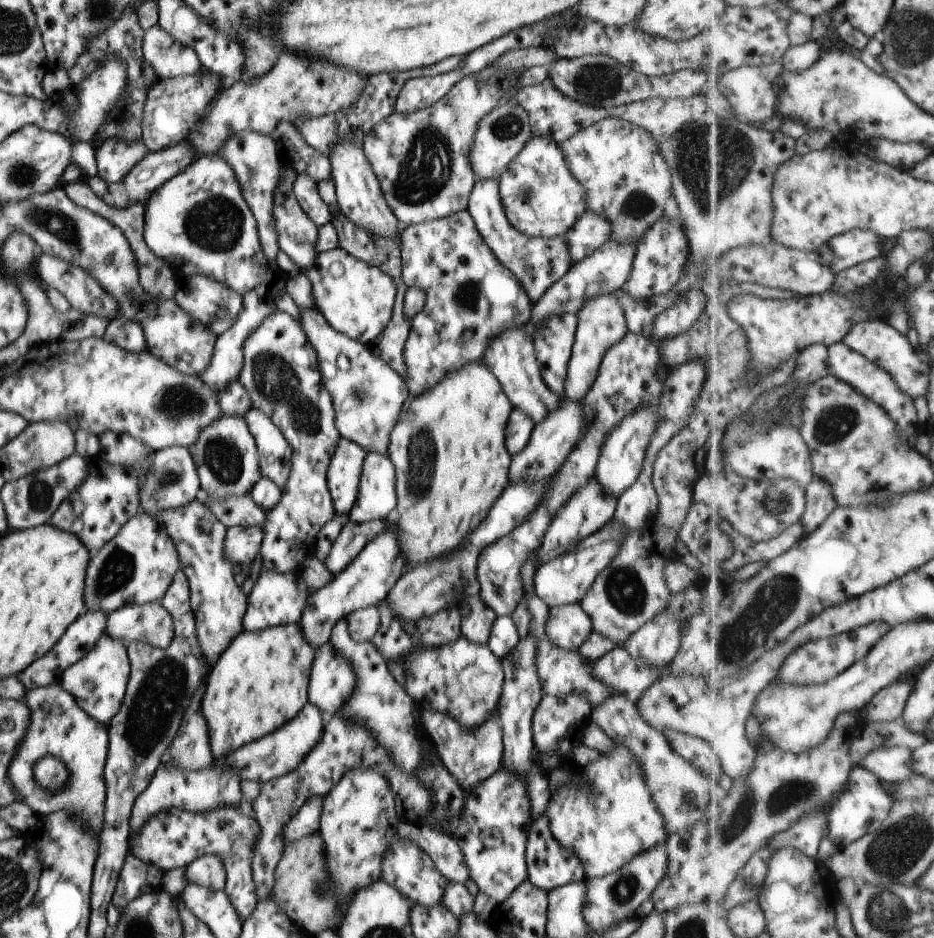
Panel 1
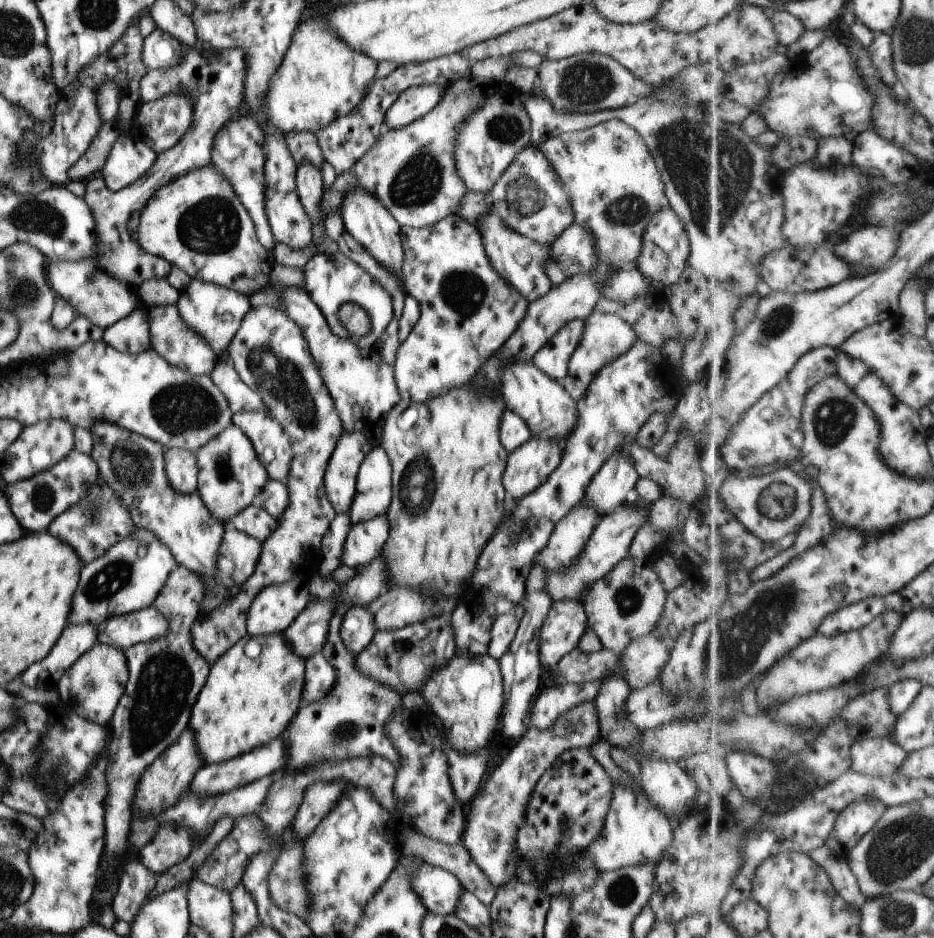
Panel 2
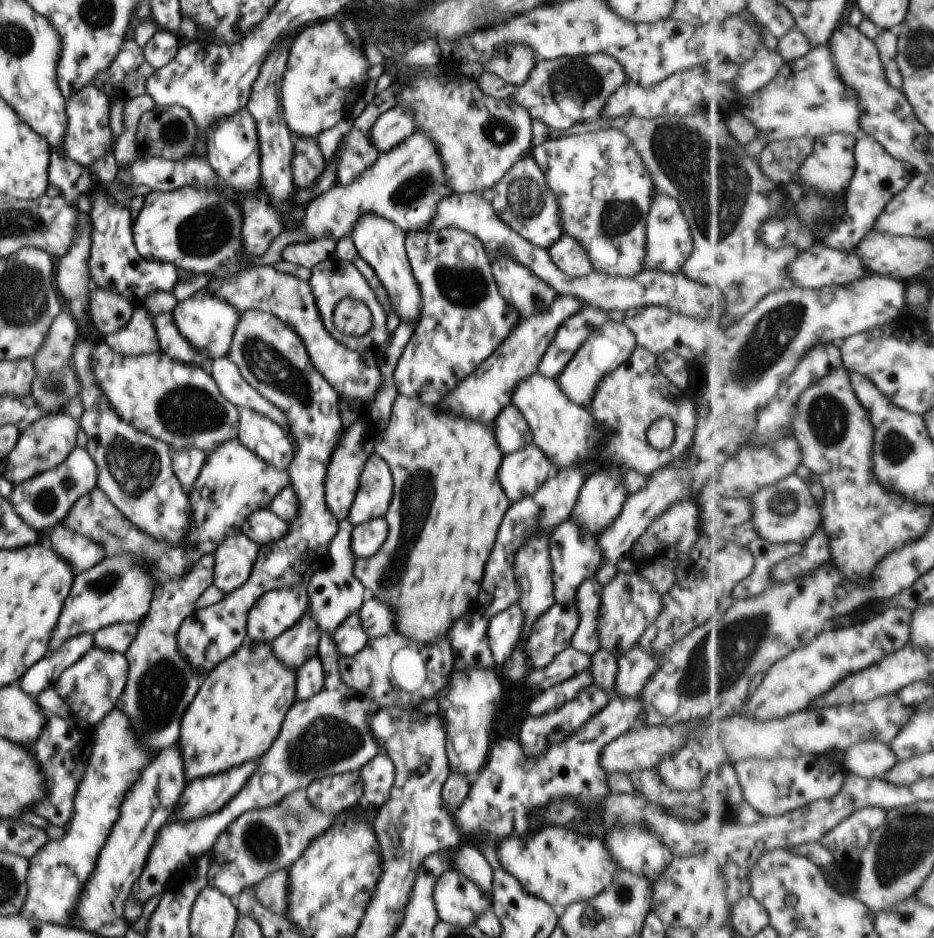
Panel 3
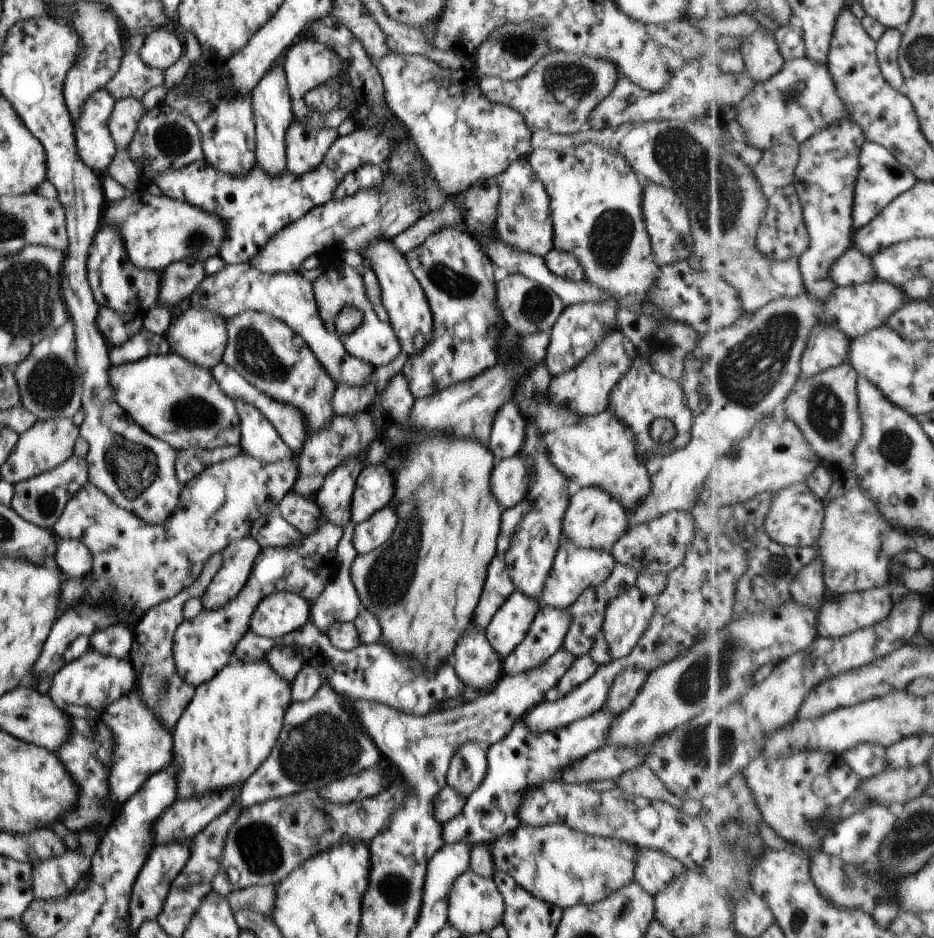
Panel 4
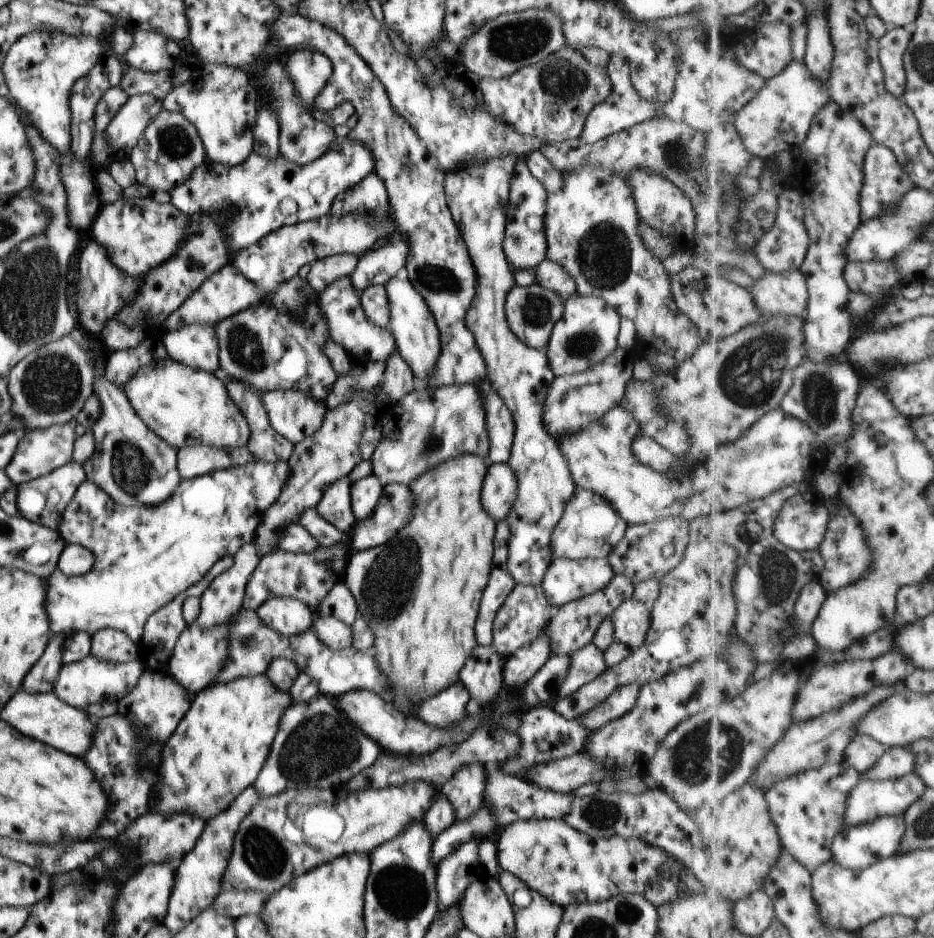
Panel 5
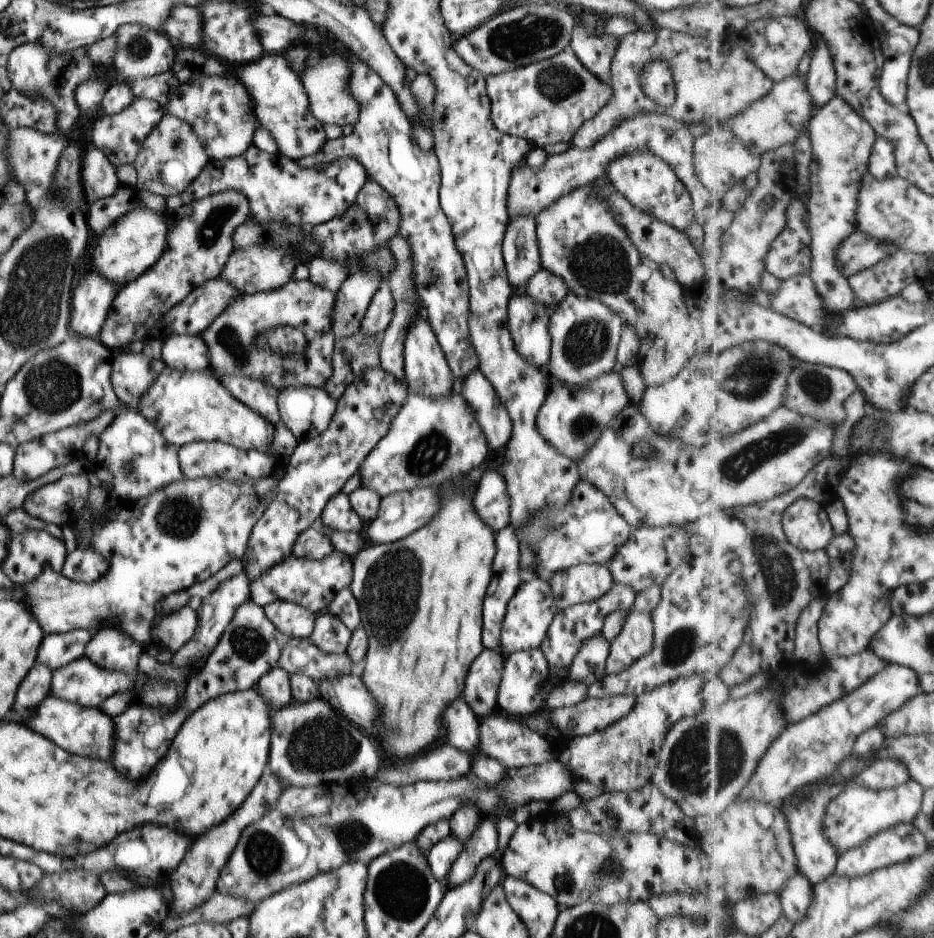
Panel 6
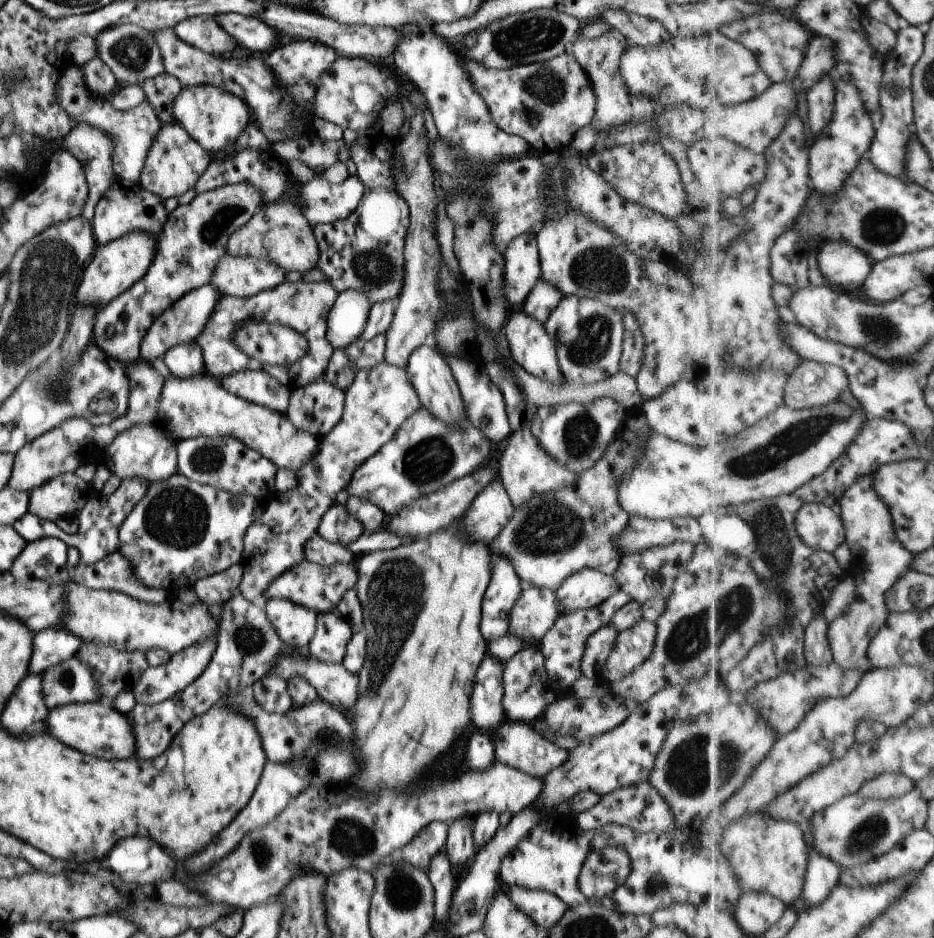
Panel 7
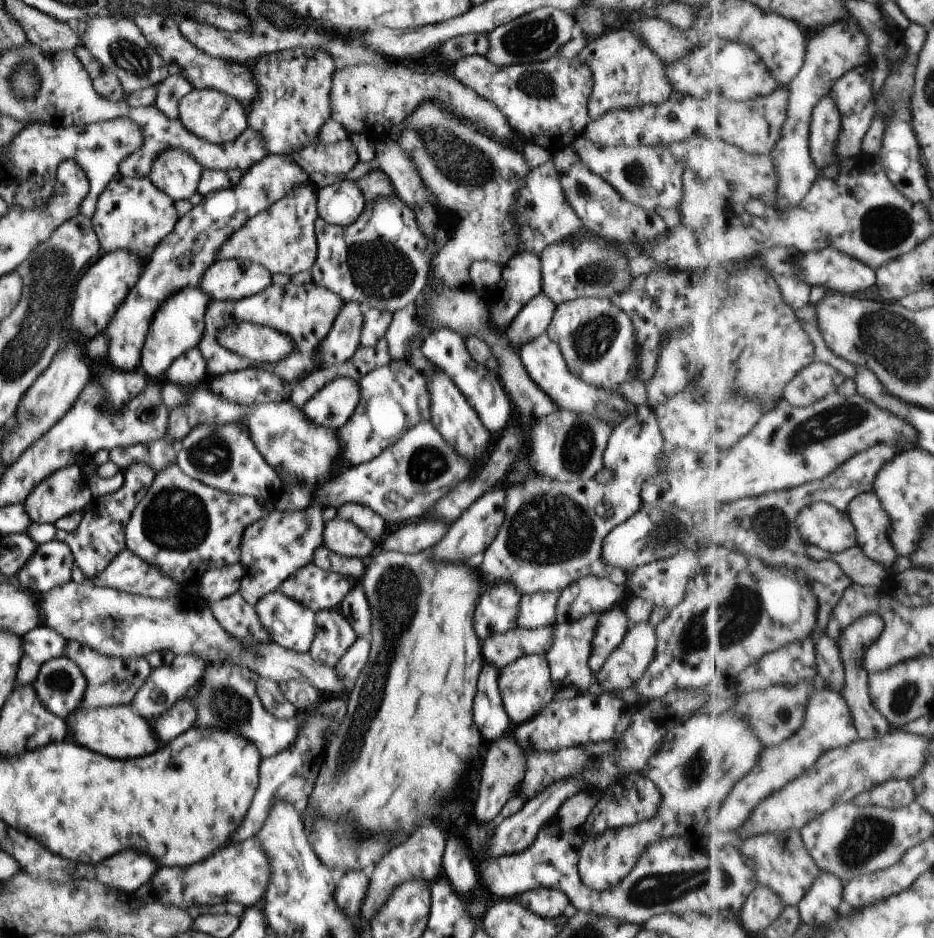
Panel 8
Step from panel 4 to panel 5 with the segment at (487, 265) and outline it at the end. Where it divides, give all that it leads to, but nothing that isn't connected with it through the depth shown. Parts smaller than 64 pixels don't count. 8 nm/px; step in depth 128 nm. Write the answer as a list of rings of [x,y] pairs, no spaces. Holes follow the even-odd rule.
[[[281,14],[274,20],[271,42],[281,52],[282,49],[284,51],[302,48],[306,44],[308,48],[330,58],[334,74],[314,102],[316,111],[331,113],[344,101],[352,102],[355,108],[358,121],[346,136],[346,140],[362,142],[374,154],[374,171],[386,187],[398,238],[405,237],[408,242],[405,267],[410,282],[428,304],[439,328],[442,352],[434,370],[428,374],[427,387],[475,384],[487,379],[486,362],[482,358],[482,352],[476,346],[474,334],[465,327],[465,316],[476,296],[478,275],[474,270],[474,263],[470,260],[466,243],[462,240],[446,204],[445,174],[440,169],[438,160],[429,154],[412,126],[394,110],[382,82],[373,70],[370,70],[355,48],[352,48],[334,28],[302,16]],[[328,86],[336,86],[334,103],[326,103]]]

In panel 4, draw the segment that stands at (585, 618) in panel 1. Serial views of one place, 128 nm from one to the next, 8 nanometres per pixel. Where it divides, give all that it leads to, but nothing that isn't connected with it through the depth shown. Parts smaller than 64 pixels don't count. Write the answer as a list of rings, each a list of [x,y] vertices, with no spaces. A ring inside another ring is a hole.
[[[542,604],[526,638],[503,659],[506,675],[532,670],[548,660],[559,648],[570,628],[568,609],[560,610]]]

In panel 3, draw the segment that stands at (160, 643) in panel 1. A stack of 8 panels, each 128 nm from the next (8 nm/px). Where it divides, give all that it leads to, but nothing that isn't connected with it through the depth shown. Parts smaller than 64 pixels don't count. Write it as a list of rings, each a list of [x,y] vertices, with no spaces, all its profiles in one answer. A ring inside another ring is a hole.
[[[140,622],[113,624],[108,628],[97,630],[93,634],[94,647],[124,655],[132,640],[136,638],[138,628],[140,628]]]

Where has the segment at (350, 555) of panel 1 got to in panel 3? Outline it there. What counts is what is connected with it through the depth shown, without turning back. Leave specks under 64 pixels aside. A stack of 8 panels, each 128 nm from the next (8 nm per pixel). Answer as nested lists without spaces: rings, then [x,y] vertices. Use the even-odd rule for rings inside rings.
[[[384,517],[372,518],[353,528],[352,552],[356,559],[370,558],[380,550],[389,533],[388,522]]]

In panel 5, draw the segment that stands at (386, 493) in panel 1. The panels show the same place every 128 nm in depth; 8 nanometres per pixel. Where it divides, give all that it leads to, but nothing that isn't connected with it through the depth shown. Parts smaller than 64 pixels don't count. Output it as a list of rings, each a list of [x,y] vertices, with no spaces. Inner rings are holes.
[[[374,475],[351,484],[351,509],[357,521],[366,520],[374,512],[382,494],[384,487]]]

